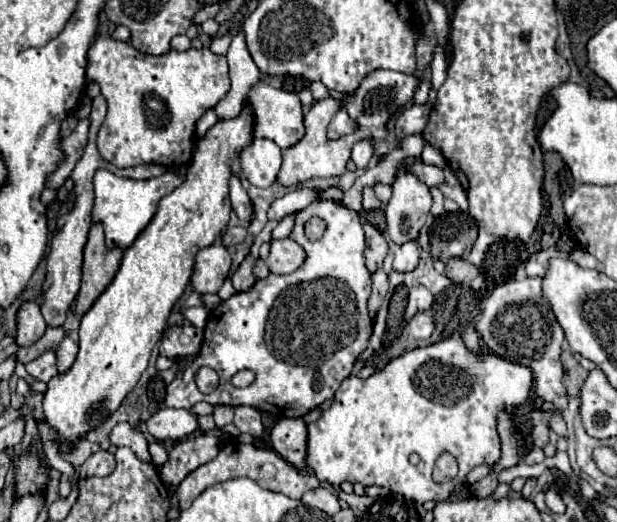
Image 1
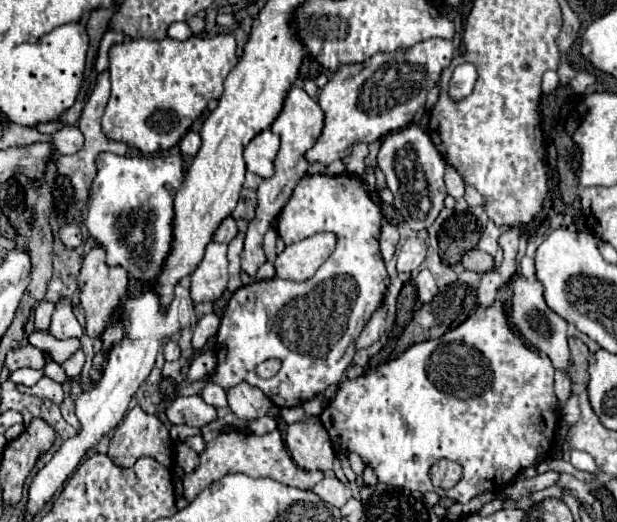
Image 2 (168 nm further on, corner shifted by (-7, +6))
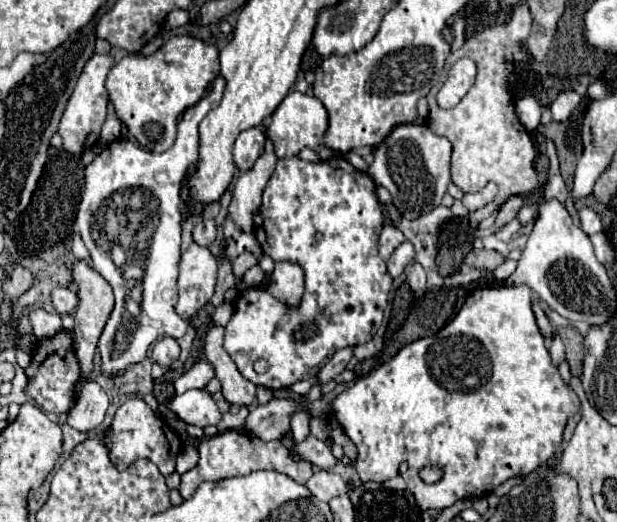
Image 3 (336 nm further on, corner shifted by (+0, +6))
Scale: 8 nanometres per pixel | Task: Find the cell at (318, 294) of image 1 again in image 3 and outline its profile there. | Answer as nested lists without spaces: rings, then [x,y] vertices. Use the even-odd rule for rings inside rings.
[[[299,156],[279,158],[265,190],[259,212],[253,218],[253,232],[264,254],[275,262],[297,262],[305,272],[305,294],[301,304],[291,310],[267,290],[247,288],[239,292],[235,312],[225,326],[225,350],[237,364],[239,372],[257,386],[271,390],[287,388],[293,382],[307,376],[311,368],[321,366],[337,350],[347,346],[367,344],[375,336],[383,310],[391,290],[391,276],[385,262],[377,254],[377,238],[383,226],[381,204],[375,194],[375,182],[367,172],[361,172],[349,164],[347,158],[329,158],[319,162],[307,162]],[[255,360],[267,360],[269,370],[257,374],[253,370]]]

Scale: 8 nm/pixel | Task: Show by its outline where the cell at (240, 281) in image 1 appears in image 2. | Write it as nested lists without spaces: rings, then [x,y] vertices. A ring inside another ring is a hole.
[[[292,86],[286,94],[286,100],[284,100],[284,106],[282,106],[278,118],[270,126],[272,132],[278,134],[282,140],[282,146],[280,146],[280,152],[276,158],[276,174],[268,180],[262,180],[262,184],[258,186],[256,216],[248,224],[246,242],[244,242],[244,250],[242,250],[242,270],[252,280],[256,280],[256,270],[266,262],[266,256],[262,250],[262,238],[270,228],[270,220],[284,208],[284,204],[292,196],[292,190],[296,188],[296,182],[300,182],[300,178],[304,178],[304,174],[308,170],[308,162],[304,160],[304,152],[308,148],[312,148],[314,142],[318,140],[318,136],[322,132],[322,124],[324,124],[324,114],[322,114],[318,102],[314,102],[302,88]]]

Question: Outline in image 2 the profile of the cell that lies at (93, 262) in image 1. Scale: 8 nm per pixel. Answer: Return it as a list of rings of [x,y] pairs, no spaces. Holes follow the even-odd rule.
[[[96,244],[84,258],[82,270],[78,274],[80,284],[80,302],[86,314],[86,334],[90,338],[98,338],[102,330],[112,322],[112,314],[124,300],[124,292],[128,288],[128,272],[122,266],[108,266],[104,258],[104,246]]]

